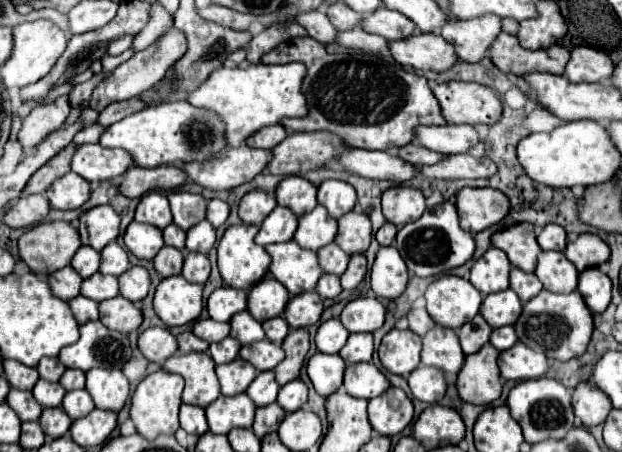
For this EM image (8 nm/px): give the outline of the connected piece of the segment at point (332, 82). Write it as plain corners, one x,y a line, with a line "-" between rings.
306,35
282,41
260,61
266,65
290,61
306,65
302,93
306,97
308,115
282,119
282,125
290,131
330,131
348,147
392,149
408,145
412,141
414,127
420,125
420,117
438,111
438,101
434,99
426,77
406,71
390,57
362,51
332,55
322,43

